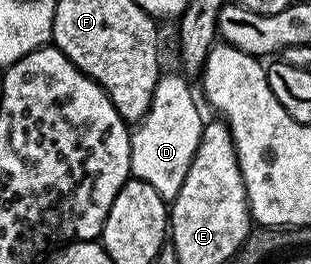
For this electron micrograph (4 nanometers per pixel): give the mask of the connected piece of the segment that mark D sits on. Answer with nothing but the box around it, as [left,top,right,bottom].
[130,74,205,201]

